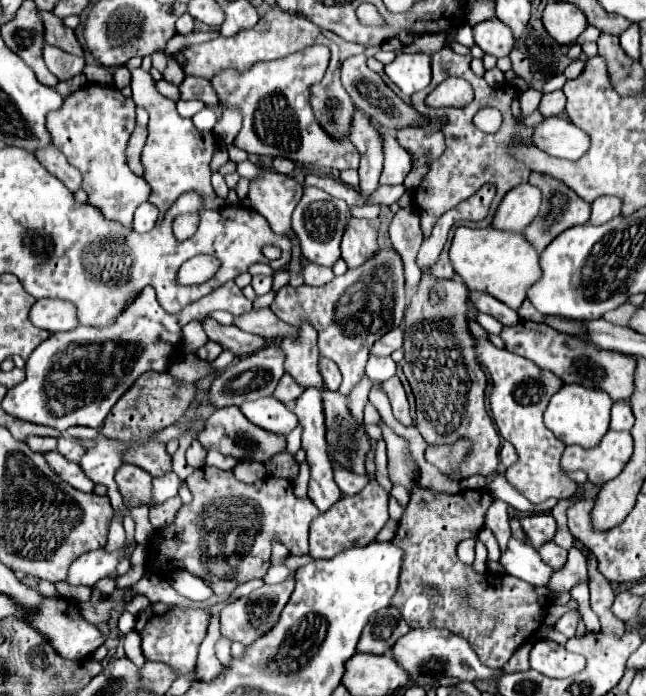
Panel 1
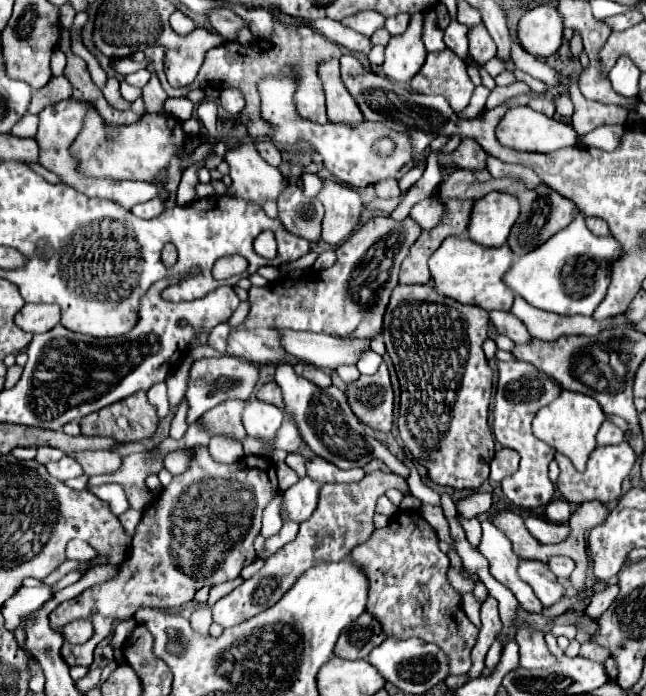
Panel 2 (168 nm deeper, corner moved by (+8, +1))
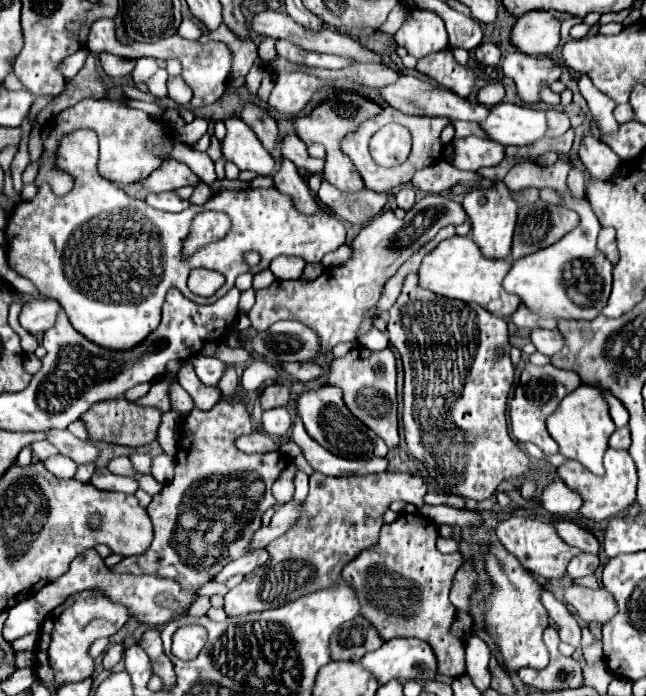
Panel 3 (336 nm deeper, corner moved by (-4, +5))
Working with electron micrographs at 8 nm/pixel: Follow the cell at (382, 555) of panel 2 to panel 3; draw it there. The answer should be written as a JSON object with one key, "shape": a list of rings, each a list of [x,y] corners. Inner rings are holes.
{"shape":[[[404,513],[394,523],[382,525],[380,541],[364,549],[356,559],[352,559],[352,563],[344,567],[342,579],[346,583],[352,583],[352,587],[356,587],[356,595],[362,603],[360,615],[366,617],[380,631],[380,637],[384,641],[392,637],[416,637],[430,643],[430,647],[436,651],[436,657],[440,661],[440,675],[456,679],[466,673],[466,657],[464,657],[466,643],[454,637],[450,631],[456,619],[456,607],[450,603],[448,593],[450,593],[452,577],[456,569],[464,563],[464,559],[458,553],[450,553],[450,555],[440,553],[436,549],[436,539],[438,539],[438,527],[432,519],[420,513]]]}

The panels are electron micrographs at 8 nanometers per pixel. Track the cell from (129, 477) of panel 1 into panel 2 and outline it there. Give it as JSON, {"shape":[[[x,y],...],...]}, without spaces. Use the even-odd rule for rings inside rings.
{"shape":[[[76,451],[66,453],[68,457],[76,459],[88,477],[102,475],[102,473],[114,473],[120,467],[120,455],[112,451]]]}

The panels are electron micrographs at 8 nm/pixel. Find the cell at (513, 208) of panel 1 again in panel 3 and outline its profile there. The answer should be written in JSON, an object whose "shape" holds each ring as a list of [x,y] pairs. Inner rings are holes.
{"shape":[[[494,183],[492,189],[470,191],[464,197],[462,207],[468,213],[468,219],[472,223],[472,239],[484,251],[484,255],[490,259],[508,257],[510,247],[512,247],[512,235],[514,235],[516,219],[518,219],[518,205],[512,201],[508,187],[504,183]]]}

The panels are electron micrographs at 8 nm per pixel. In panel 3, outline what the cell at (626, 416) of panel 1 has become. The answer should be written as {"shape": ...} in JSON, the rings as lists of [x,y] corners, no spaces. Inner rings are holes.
{"shape":[[[620,427],[612,433],[610,437],[610,447],[614,449],[628,449],[630,447],[630,429],[628,427]]]}

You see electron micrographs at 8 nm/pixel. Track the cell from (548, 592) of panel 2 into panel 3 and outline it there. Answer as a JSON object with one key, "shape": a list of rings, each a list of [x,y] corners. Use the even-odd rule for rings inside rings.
{"shape":[[[570,583],[564,587],[564,601],[570,607],[574,607],[574,611],[580,615],[584,623],[590,621],[606,623],[608,619],[612,619],[612,615],[616,615],[616,601],[604,589],[592,591]]]}

